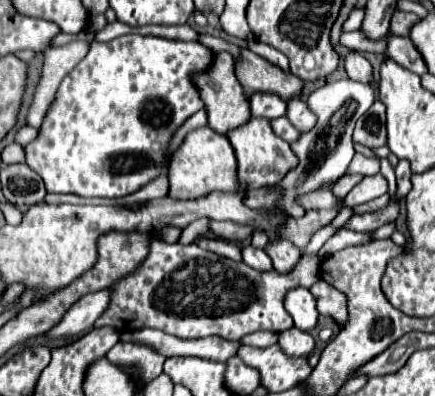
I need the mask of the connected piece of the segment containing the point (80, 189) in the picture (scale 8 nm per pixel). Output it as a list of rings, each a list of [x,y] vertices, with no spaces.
[[[127,34],[107,44],[91,42],[89,54],[61,82],[55,100],[39,126],[37,138],[23,148],[27,166],[43,178],[47,192],[53,194],[117,198],[137,192],[161,174],[173,132],[203,108],[191,74],[205,70],[209,64],[211,50],[201,42],[181,42],[139,34]]]

